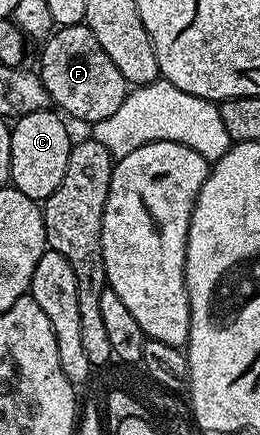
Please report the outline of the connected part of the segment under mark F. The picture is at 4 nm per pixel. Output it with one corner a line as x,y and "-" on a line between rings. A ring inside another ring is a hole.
82,24
54,29
42,46
45,47
41,50
39,67
41,82
49,94
50,103
58,111
64,112
70,119
78,118
81,122
92,124
107,120
107,116
112,116
119,104
125,102
127,83
123,72
119,72
111,56
99,48
99,40
95,40
88,26

